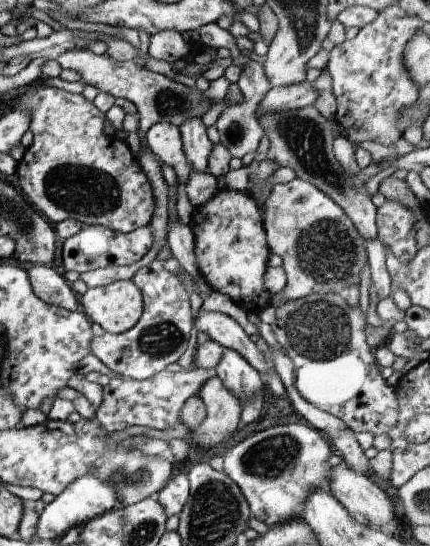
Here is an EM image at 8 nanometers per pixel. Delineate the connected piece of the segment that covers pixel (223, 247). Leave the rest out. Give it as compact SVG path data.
M219 189L208 202L194 208L190 226L195 236L194 254L198 268L211 289L228 294L248 315L258 314L261 310L271 306L273 294L266 290L263 281L264 273L268 268L268 256L271 252L264 230L262 209L248 191Z

